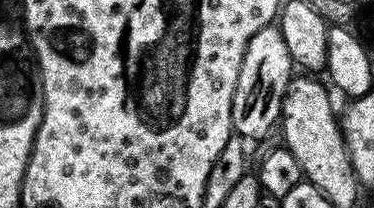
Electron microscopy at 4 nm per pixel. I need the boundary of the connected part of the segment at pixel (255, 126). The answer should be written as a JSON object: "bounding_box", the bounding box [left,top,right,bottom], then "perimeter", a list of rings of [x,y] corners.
{"bounding_box":[231,25,293,140],"perimeter":[[[278,25],[261,28],[261,32],[249,40],[231,105],[231,128],[238,137],[244,140],[263,138],[274,126],[276,129],[283,112],[283,97],[287,95],[293,77],[291,68],[293,61]]]}

